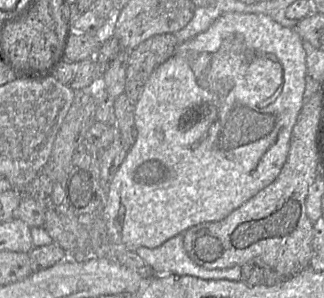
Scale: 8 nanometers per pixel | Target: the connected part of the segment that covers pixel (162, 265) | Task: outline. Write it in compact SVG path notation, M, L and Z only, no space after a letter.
M180 233L161 244L156 248L139 247L135 250L137 254L146 263L146 270L149 269L156 275L179 275L194 276L201 279L220 280L226 279L230 281L240 281L242 278L241 266L234 266L225 269L206 269L196 264L187 254L183 245L183 233Z

